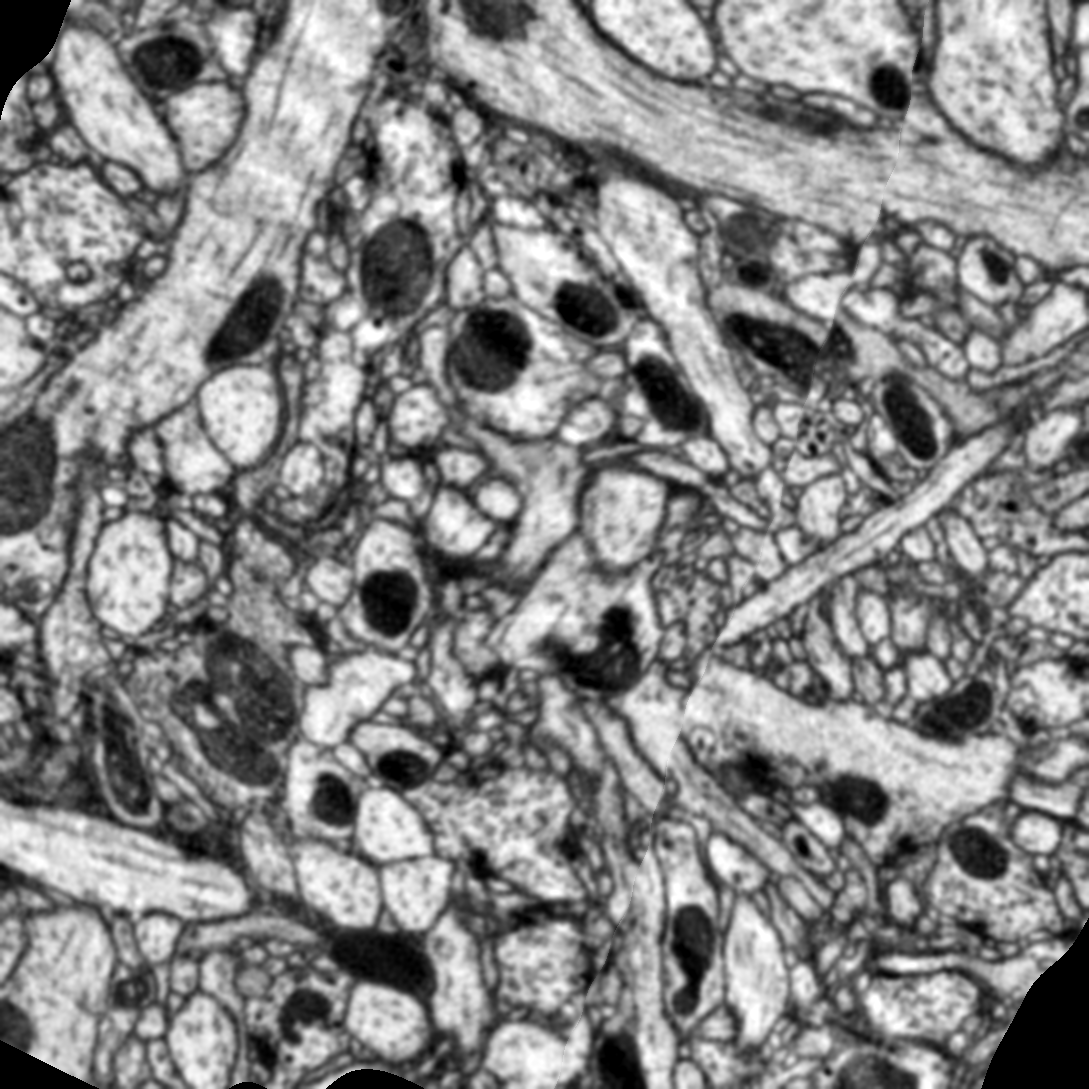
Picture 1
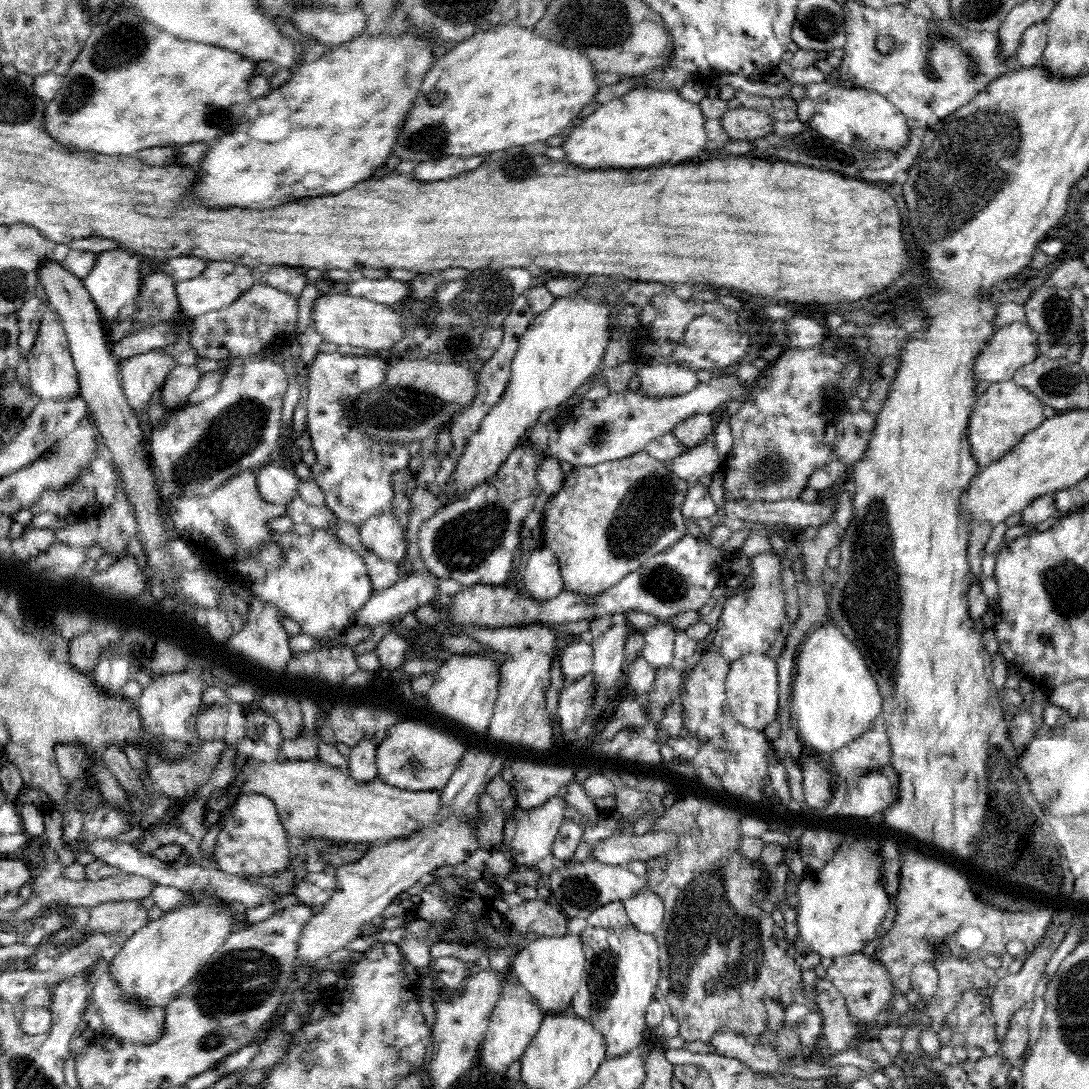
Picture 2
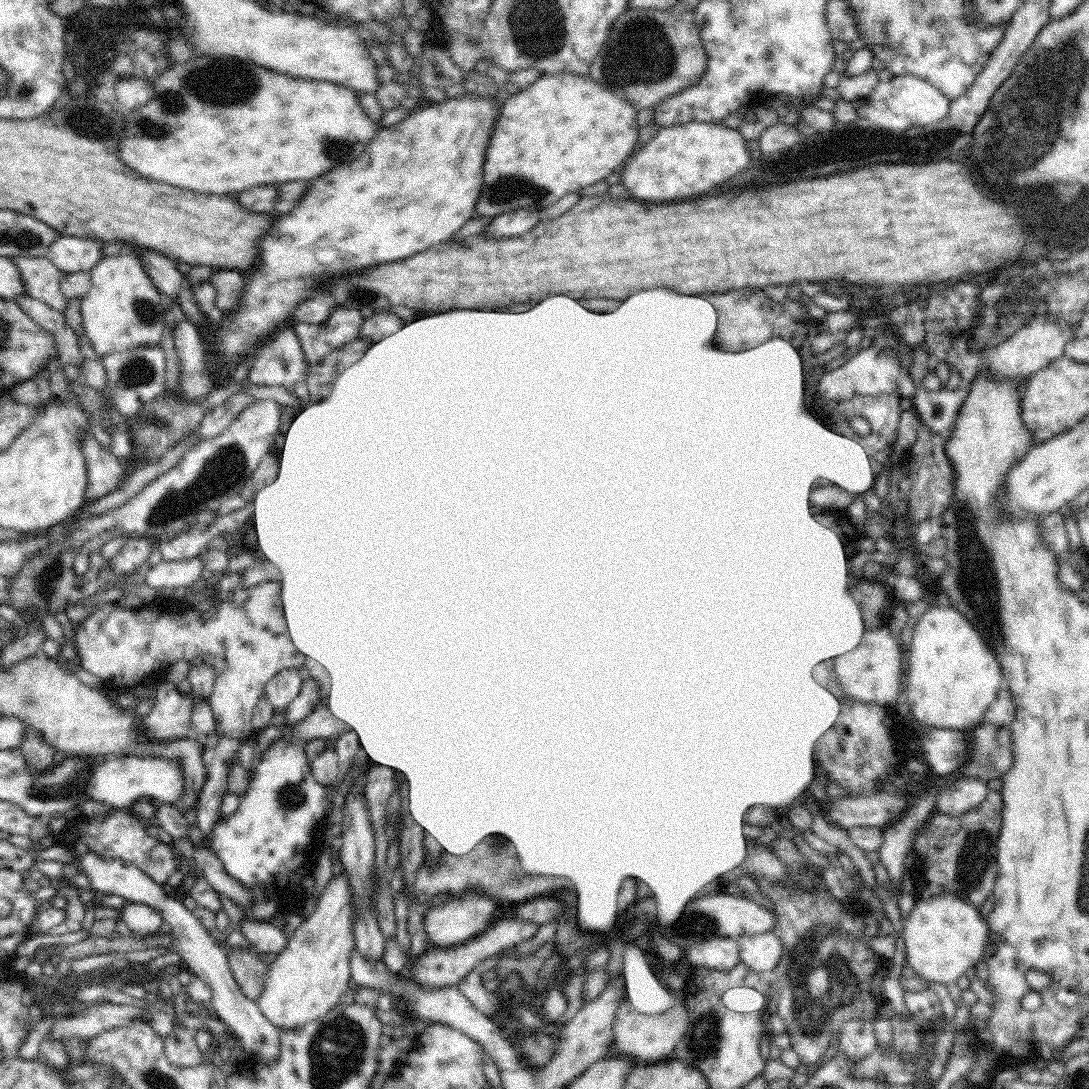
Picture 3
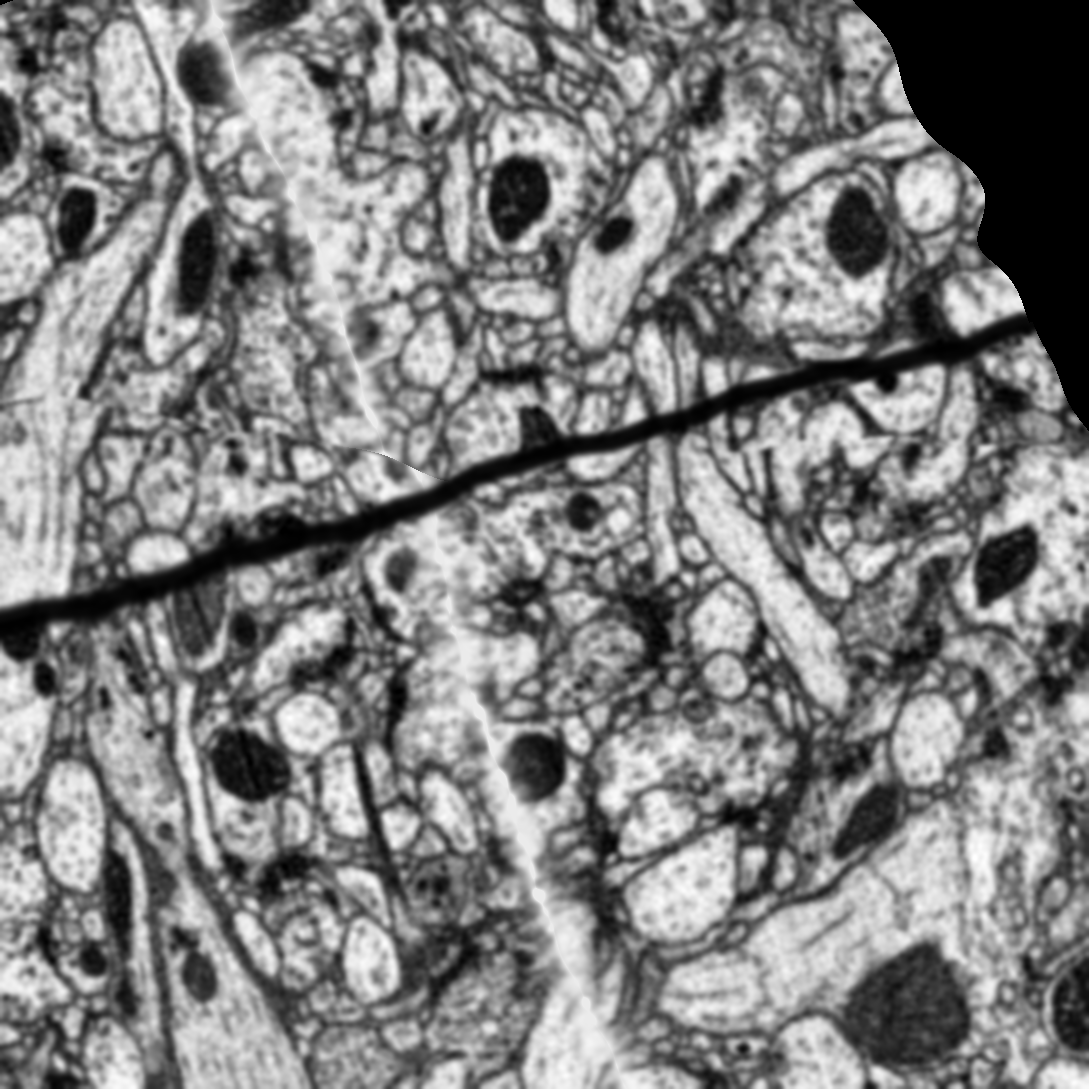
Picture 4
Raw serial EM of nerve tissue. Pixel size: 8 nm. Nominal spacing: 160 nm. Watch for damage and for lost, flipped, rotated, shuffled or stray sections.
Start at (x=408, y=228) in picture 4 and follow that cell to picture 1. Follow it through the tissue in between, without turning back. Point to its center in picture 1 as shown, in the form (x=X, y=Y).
(x=873, y=613)

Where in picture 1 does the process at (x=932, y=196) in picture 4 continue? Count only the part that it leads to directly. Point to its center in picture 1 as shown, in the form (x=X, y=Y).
(x=536, y=1064)

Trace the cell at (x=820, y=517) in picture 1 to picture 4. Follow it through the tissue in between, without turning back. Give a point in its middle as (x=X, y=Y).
(x=428, y=357)

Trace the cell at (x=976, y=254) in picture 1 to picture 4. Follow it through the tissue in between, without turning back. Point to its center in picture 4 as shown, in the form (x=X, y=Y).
(x=118, y=457)

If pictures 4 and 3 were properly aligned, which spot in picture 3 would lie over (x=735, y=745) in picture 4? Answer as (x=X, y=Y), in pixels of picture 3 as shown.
(x=842, y=759)

